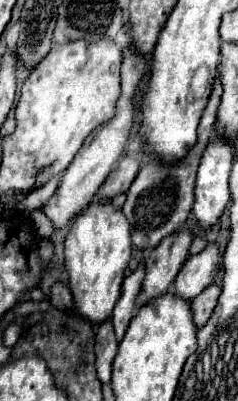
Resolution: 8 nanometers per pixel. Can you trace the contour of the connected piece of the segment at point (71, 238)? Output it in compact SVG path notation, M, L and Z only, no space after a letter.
M91 202L89 208L73 220L65 240L65 270L69 274L69 290L75 310L89 322L101 324L111 318L111 312L121 296L125 268L131 260L131 228L121 210L113 210L111 202Z

